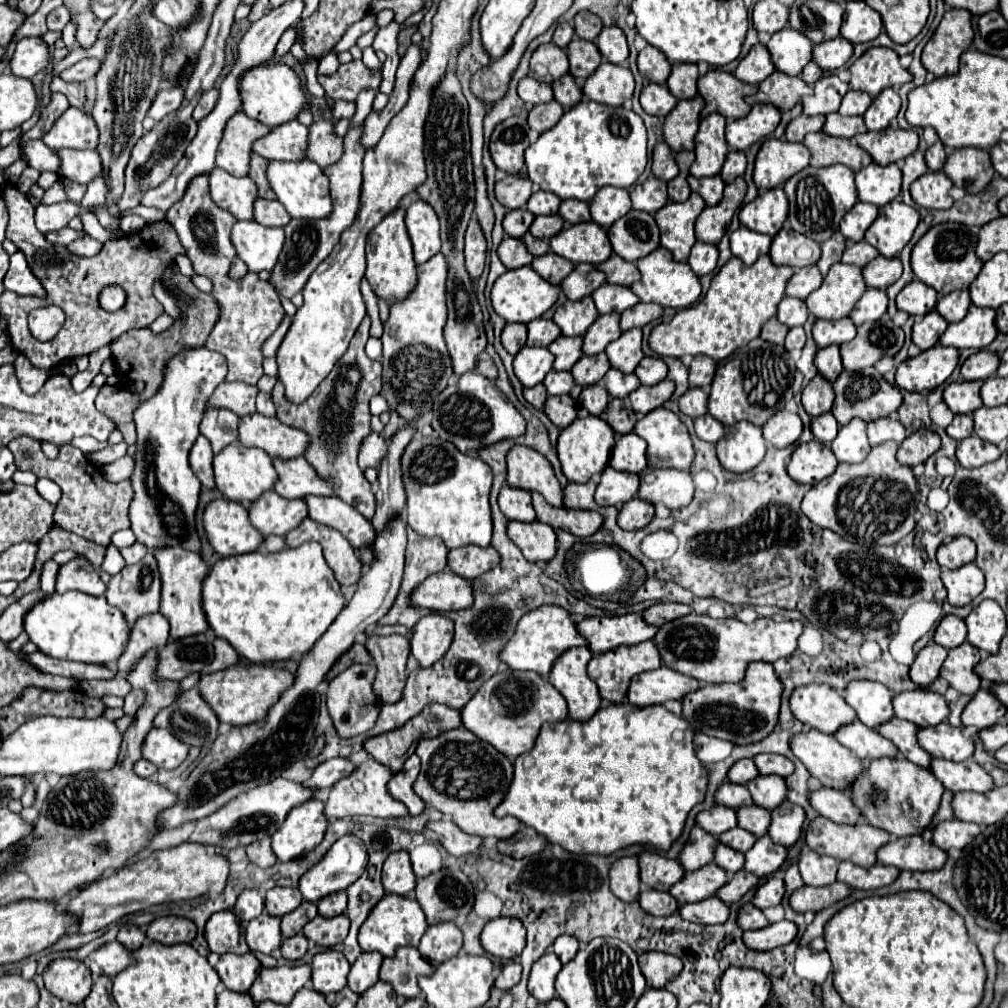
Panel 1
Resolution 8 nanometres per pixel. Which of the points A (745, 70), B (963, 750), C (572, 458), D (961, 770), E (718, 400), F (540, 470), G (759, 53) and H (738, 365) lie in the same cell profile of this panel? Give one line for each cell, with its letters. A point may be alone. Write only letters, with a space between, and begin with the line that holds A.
A G
B
C
D
E H
F

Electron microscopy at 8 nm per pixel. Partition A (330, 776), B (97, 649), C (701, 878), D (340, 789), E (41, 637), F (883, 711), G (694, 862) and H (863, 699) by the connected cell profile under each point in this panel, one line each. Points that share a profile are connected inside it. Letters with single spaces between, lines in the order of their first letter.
A
B E
C
D
F H
G

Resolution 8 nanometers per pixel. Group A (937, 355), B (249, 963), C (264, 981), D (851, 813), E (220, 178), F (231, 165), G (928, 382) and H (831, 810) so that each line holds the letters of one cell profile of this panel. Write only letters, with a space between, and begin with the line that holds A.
A G
B
C
D H
E
F

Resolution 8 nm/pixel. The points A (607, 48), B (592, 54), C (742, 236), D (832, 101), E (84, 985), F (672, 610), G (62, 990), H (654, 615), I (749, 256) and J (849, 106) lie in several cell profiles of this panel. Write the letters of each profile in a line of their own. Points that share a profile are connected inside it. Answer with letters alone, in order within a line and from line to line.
A
B
C I
D
E G
F H
J

